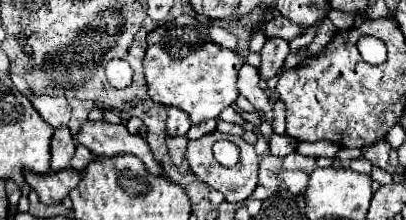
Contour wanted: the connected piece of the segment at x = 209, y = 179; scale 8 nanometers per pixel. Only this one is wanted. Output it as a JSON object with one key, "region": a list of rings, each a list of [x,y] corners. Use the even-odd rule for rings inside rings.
{"region":[[[218,130],[210,132],[210,134],[204,134],[204,136],[198,138],[198,140],[190,140],[188,150],[186,150],[186,160],[188,160],[190,168],[192,168],[192,172],[194,172],[202,182],[206,182],[210,188],[220,190],[220,192],[224,194],[226,202],[242,202],[242,200],[246,200],[246,198],[254,192],[254,188],[256,188],[256,182],[258,182],[258,162],[260,162],[260,158],[258,158],[254,146],[248,144],[242,136],[222,134],[222,132],[218,132]],[[220,138],[226,138],[226,140],[234,142],[234,144],[240,148],[240,162],[238,162],[234,168],[226,168],[226,166],[218,164],[218,162],[214,160],[214,156],[212,156],[212,144],[214,144],[216,140],[220,140]]]}

